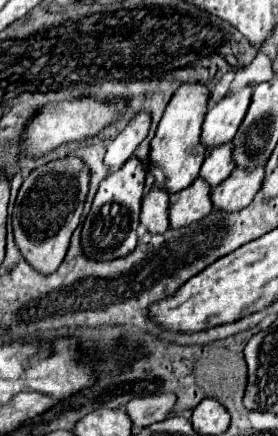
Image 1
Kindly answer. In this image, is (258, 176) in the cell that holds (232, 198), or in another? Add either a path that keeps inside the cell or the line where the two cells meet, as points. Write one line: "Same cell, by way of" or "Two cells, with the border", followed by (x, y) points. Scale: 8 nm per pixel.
Same cell, by way of (244, 188)

